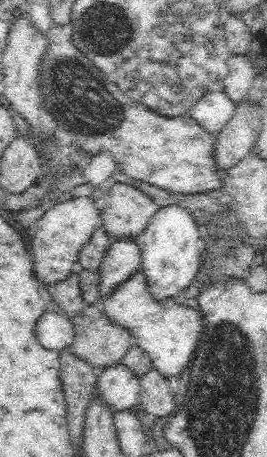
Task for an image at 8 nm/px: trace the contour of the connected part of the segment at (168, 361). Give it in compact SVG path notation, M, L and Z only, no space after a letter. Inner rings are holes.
M142 268L135 269L127 278L113 285L110 291L104 292L100 306L114 321L130 328L138 336L138 344L167 377L182 375L182 369L191 361L204 323L195 306L186 309L184 304L174 299L174 295L159 298Z

